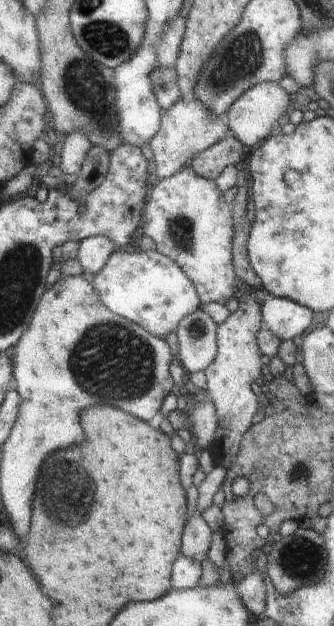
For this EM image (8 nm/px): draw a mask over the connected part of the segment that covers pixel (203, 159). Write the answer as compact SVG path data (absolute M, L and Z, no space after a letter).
M229 132L215 145L197 153L190 161L191 168L201 177L215 179L229 165L237 165L243 157L243 144Z

